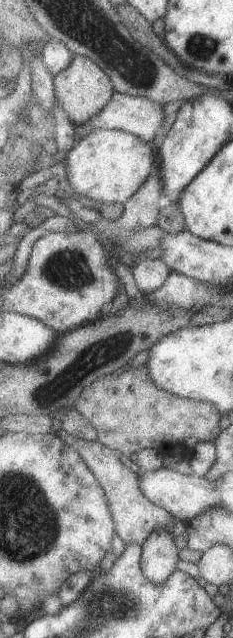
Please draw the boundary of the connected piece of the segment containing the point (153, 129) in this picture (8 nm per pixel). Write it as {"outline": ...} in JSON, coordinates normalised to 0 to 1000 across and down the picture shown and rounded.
{"outline":[[[494,144],[472,161],[421,180],[408,180],[408,185],[352,196],[318,196],[318,202],[330,202],[330,208],[318,210],[318,221],[348,219],[378,210],[429,204],[532,204],[657,226],[674,212],[708,197],[708,180],[695,166],[700,163],[670,161],[635,154]]]}

